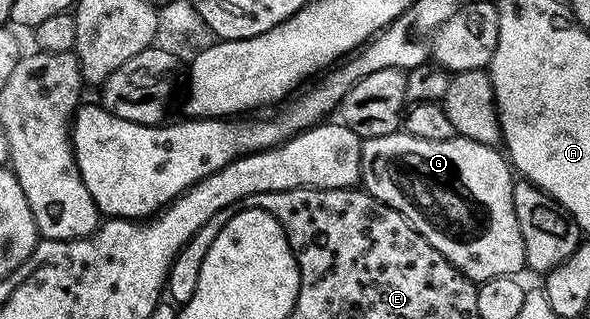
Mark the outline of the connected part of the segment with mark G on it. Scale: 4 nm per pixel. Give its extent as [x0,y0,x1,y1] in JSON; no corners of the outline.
[361,129,527,285]

